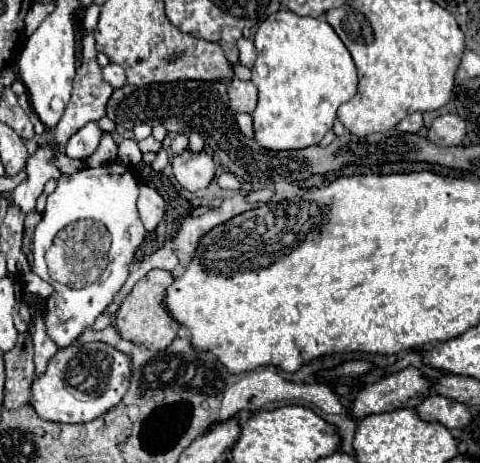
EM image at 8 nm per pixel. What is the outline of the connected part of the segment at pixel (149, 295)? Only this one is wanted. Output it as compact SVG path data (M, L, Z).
M152 269L144 279L140 279L132 293L126 297L126 301L122 303L120 311L116 313L116 327L122 333L124 339L132 341L132 343L140 343L146 349L158 351L158 349L166 349L178 335L180 323L168 313L168 309L164 307L164 297L166 297L166 287L174 281L172 273L166 269Z

